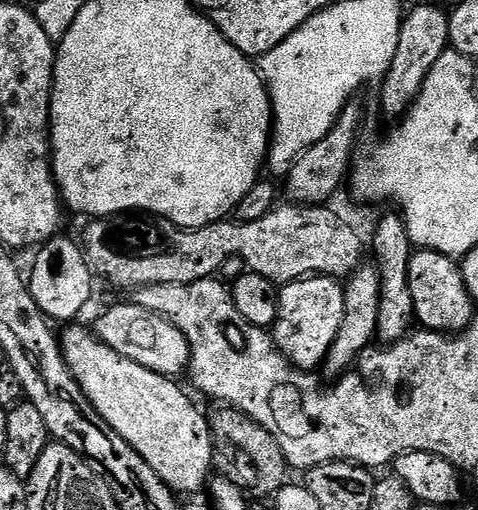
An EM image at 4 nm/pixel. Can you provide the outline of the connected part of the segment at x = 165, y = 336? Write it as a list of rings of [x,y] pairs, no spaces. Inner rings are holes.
[[[136,302],[111,305],[110,308],[98,318],[95,335],[101,343],[109,346],[111,350],[115,350],[115,354],[119,354],[131,362],[139,362],[139,366],[147,366],[147,370],[151,370],[160,376],[177,378],[180,377],[180,372],[184,373],[186,369],[188,369],[189,343],[187,342],[187,338],[170,320],[163,318],[159,314],[155,314],[151,310],[147,310],[143,305]]]

